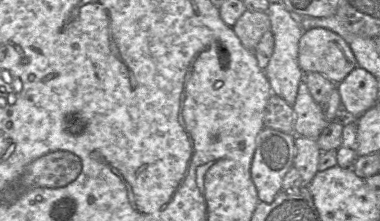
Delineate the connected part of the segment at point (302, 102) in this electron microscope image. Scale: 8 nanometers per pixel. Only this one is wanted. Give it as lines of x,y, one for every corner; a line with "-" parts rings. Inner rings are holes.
303,80
299,84
296,101
292,108
295,114
293,134
296,136
316,140
330,124
325,118
322,106
314,100

